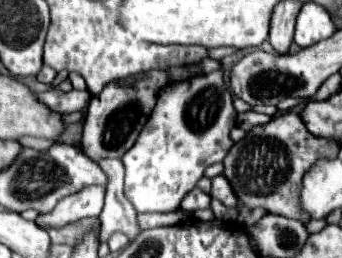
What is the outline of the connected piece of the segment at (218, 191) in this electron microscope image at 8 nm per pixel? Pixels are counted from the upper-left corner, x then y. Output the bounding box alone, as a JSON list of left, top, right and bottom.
[210,175,238,207]

